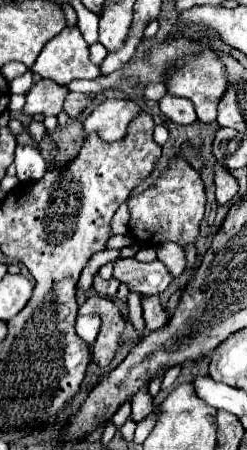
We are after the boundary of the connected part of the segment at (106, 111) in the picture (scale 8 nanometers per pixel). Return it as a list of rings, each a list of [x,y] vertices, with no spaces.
[[[109,98],[103,100],[83,122],[83,138],[87,134],[97,134],[105,142],[115,142],[125,136],[127,124],[135,114],[139,114],[139,106],[131,100]]]

